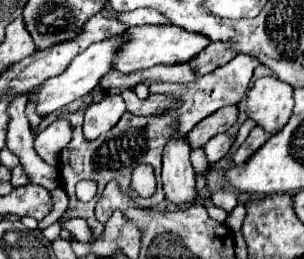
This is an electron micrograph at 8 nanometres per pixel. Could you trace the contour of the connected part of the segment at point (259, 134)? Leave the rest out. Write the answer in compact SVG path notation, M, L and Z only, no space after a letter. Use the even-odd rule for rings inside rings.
M255 126L251 132L249 132L249 136L247 136L247 140L237 148L237 152L233 154L233 162L235 164L241 164L241 162L245 162L245 158L249 158L249 154L253 154L257 148L261 148L263 146L263 142L267 142L269 140L269 132L265 132L261 126Z

